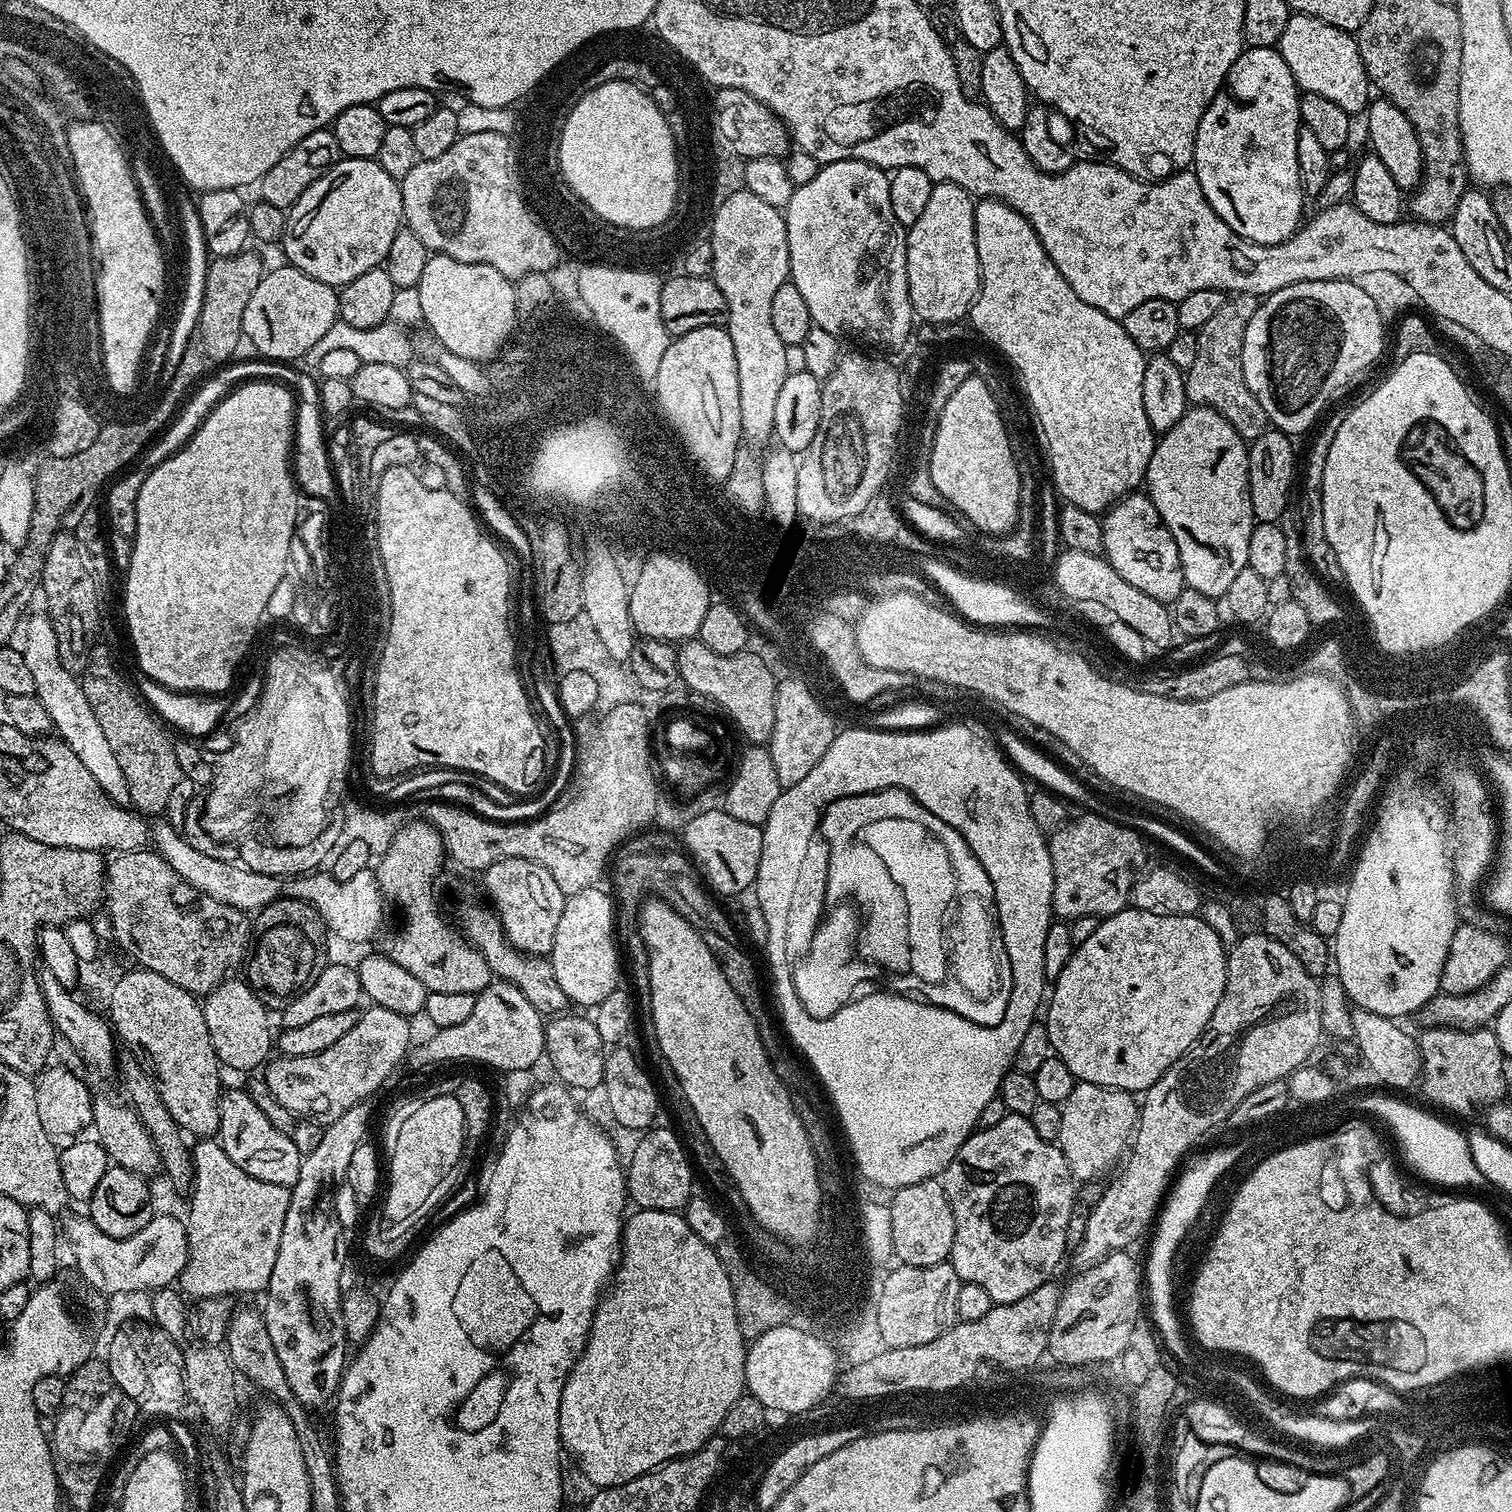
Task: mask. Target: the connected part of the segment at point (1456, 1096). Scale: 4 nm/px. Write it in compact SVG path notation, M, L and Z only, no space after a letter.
M1491 1027L1424 1028L1418 1036L1424 1096L1452 1112L1468 1112L1472 1104L1499 1104L1504 1096L1506 1057Z

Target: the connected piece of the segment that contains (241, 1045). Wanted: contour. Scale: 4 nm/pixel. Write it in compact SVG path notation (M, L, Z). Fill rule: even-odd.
M226 979L213 992L207 993L202 1004L206 1030L210 1030L210 1042L214 1042L214 1050L225 1069L259 1069L269 1059L268 1051L273 1051L274 1031L268 1025L265 1001L260 999L251 983L244 981L243 984L236 979Z

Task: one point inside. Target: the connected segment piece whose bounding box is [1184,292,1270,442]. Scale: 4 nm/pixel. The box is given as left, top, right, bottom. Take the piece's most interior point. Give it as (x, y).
(1215, 381)

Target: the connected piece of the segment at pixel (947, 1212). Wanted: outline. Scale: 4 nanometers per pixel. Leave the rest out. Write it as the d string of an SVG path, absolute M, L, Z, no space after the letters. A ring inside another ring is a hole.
M939 1179L914 1182L905 1188L895 1189L888 1204L893 1234L893 1252L900 1264L934 1266L945 1263L954 1246L954 1210L946 1198L946 1190Z

